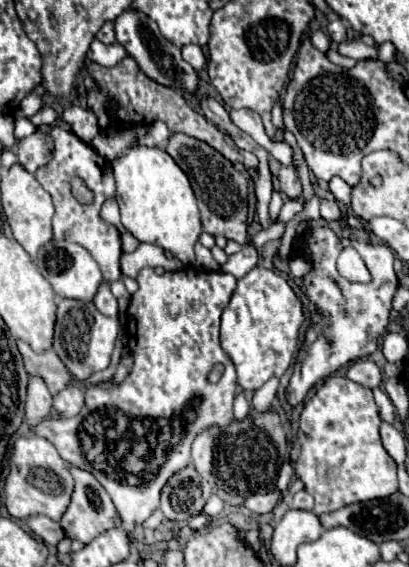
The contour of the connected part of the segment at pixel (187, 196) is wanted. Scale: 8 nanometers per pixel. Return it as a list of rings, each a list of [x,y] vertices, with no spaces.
[[[133,146],[113,162],[113,174],[117,182],[121,224],[137,236],[139,242],[161,246],[185,266],[195,266],[193,246],[201,234],[201,214],[187,174],[175,160],[161,148]]]

